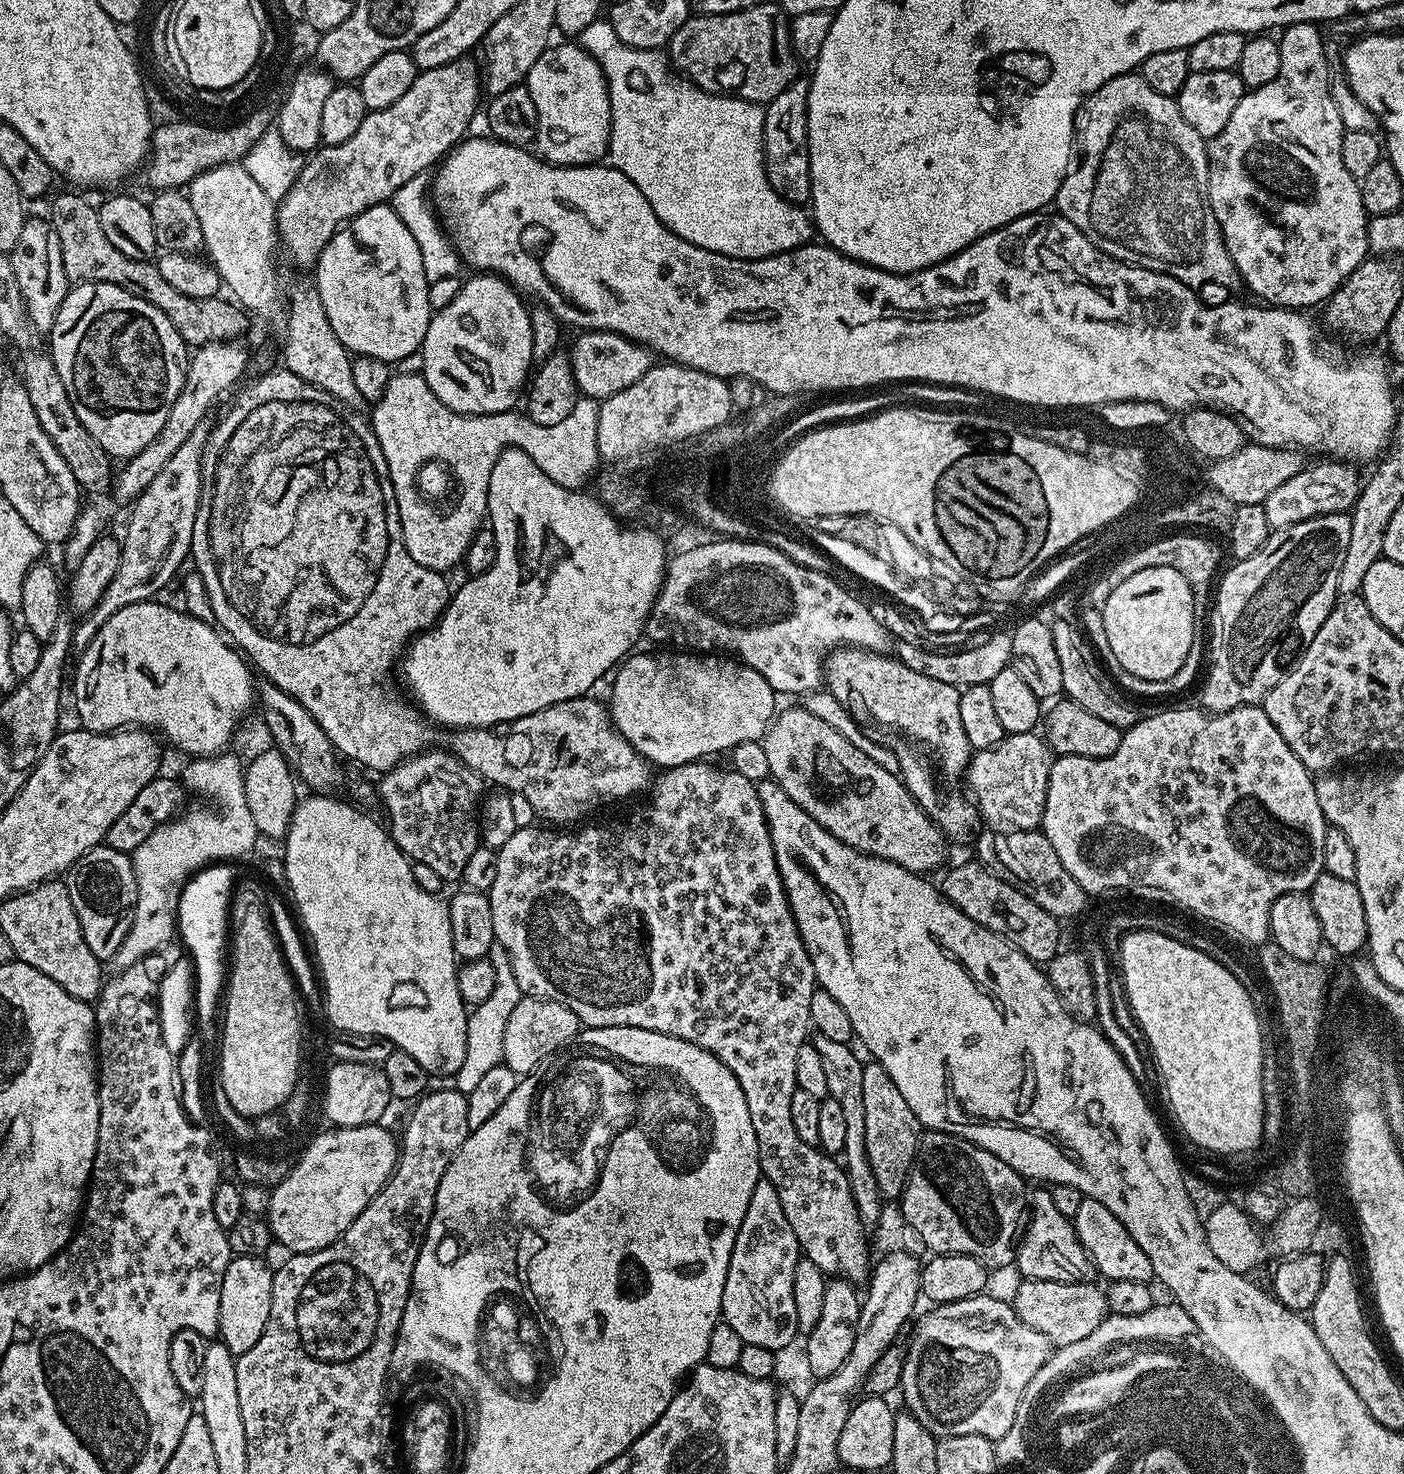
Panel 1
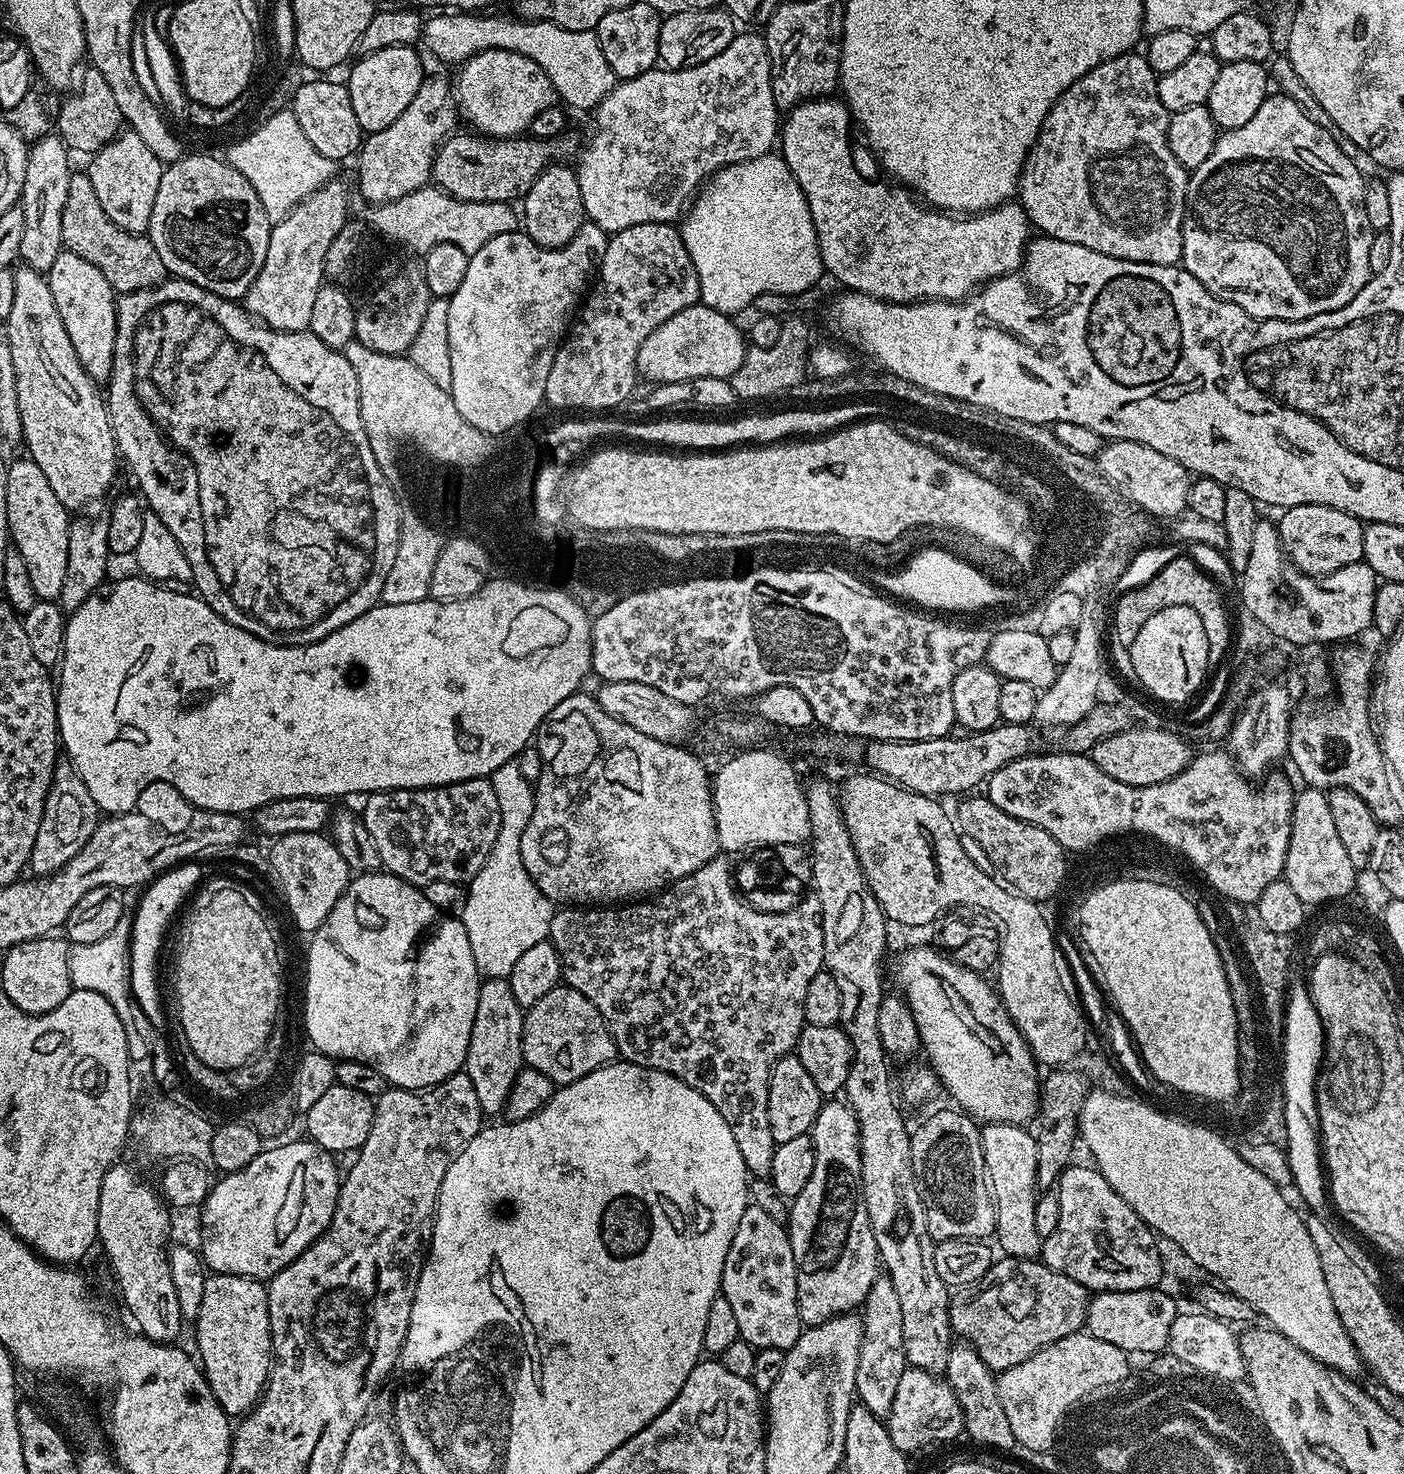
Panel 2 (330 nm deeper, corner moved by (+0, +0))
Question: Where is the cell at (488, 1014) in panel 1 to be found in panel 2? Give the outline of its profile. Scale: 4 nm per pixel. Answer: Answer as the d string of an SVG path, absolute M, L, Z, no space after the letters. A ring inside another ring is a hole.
M508 760L502 766L498 766L498 770L494 770L490 777L498 798L501 826L498 830L498 838L494 838L494 850L490 850L482 870L478 870L478 874L467 885L468 897L462 913L476 967L490 978L508 977L510 970L514 970L514 962L518 962L518 958L522 958L522 954L526 954L526 950L530 950L530 946L543 944L548 940L548 926L552 921L554 911L553 901L540 893L538 886L532 881L522 862L522 830L526 830L526 822L530 822L536 794L530 780L524 777L524 772L518 765L516 760Z

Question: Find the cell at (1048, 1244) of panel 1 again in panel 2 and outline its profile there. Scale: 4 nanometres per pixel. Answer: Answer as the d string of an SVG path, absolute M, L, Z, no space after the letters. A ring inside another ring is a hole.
M984 1124L980 1128L980 1145L984 1155L984 1171L992 1189L996 1206L994 1240L1000 1243L1005 1257L1031 1260L1042 1252L1042 1232L1036 1225L1036 1137L1018 1124Z

